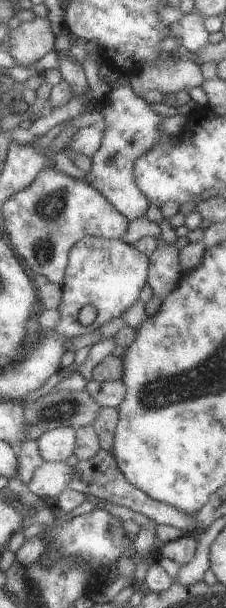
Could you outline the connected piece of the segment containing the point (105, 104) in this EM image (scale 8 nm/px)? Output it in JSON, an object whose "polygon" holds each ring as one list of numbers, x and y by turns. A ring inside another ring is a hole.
{"polygon":[[121,75,98,108,104,115,105,131,100,148,91,157,92,164,86,174,86,181,131,221,144,215,152,204,137,187,134,178,135,160,168,135,159,129,165,117,153,111,151,104,144,98,133,93,129,79,130,76]]}

